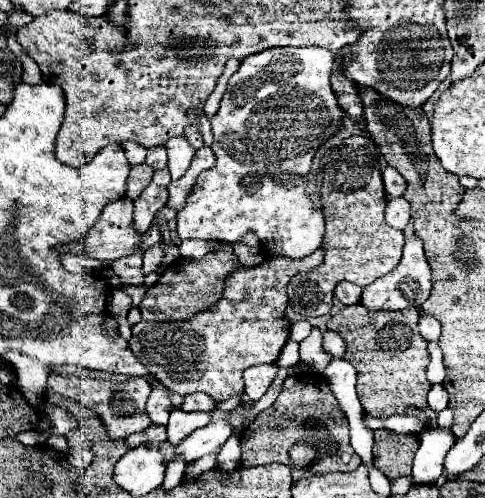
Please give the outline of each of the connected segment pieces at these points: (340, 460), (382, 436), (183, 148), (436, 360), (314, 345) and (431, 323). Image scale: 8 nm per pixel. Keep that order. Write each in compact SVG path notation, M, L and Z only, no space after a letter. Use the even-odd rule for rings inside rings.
M314 373L288 376L284 381L284 389L274 401L274 405L262 411L256 417L254 425L240 435L240 445L242 445L242 465L254 467L254 465L266 465L274 461L286 463L292 469L294 481L298 481L300 477L308 473L318 473L318 471L348 471L350 473L362 465L360 457L350 445L348 419L344 411L340 409L326 379ZM298 439L304 439L318 453L316 465L312 465L312 469L292 469L288 461L288 451Z
M376 431L374 441L374 467L380 469L388 479L410 477L412 459L420 445L416 435L396 435L390 431Z
M170 137L164 147L168 151L168 169L172 179L180 179L188 171L196 149L188 143L186 137Z
M437 342L428 343L428 352L430 355L430 362L427 367L427 377L432 385L442 383L446 376L446 368L443 363L443 354Z
M312 329L312 333L300 343L300 359L312 363L314 369L320 371L320 373L326 369L332 355L322 351L322 333L320 333L320 329Z
M420 315L420 321L418 321L418 327L420 327L420 333L426 341L438 341L440 337L440 321L432 315Z

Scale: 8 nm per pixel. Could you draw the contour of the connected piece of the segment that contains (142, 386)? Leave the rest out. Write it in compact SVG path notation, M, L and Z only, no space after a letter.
M136 377L136 379L128 379L128 381L116 381L114 383L114 397L108 399L106 403L96 403L92 409L100 415L100 419L104 421L108 435L112 439L120 439L120 437L128 437L132 433L144 431L152 421L148 417L148 413L144 413L142 409L146 409L146 401L150 395L152 387L148 385L148 381Z

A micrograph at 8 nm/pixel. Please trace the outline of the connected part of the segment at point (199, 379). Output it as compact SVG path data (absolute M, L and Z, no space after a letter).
M320 247L312 257L306 257L304 261L288 261L288 257L274 257L266 259L258 267L240 267L232 277L226 279L226 287L222 293L222 299L210 309L196 313L192 319L186 321L140 321L132 325L132 337L128 341L130 351L138 357L142 365L148 367L148 371L158 377L158 381L174 391L174 393L190 393L190 391L204 391L210 397L222 399L232 397L238 393L238 373L252 365L260 363L276 363L286 339L288 329L280 323L284 317L288 297L286 297L286 285L296 273L312 271L324 261L324 249Z

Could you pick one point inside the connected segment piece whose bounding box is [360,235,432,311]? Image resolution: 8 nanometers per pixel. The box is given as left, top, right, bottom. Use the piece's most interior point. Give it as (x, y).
(410, 282)

